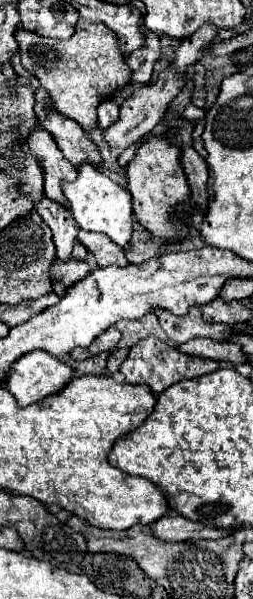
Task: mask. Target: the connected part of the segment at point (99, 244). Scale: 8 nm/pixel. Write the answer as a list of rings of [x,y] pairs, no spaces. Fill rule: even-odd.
[[[79,230],[77,240],[87,246],[87,250],[93,254],[95,262],[105,268],[105,266],[127,266],[129,260],[125,258],[125,250],[117,246],[113,240],[109,240],[105,234],[95,234],[95,232],[83,232]]]

